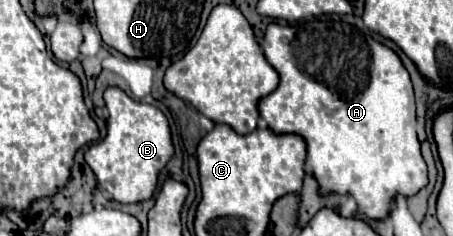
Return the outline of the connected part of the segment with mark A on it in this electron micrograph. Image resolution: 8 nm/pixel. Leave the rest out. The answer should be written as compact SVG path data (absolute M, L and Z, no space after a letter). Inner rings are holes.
M308 17L290 25L270 23L264 33L262 49L268 63L278 71L280 85L260 101L260 115L274 133L296 133L306 141L306 165L318 179L322 193L352 193L364 215L382 219L390 213L390 199L396 193L414 195L428 183L426 163L416 137L412 81L400 57L390 47L338 17ZM366 47L370 53L368 81Z

